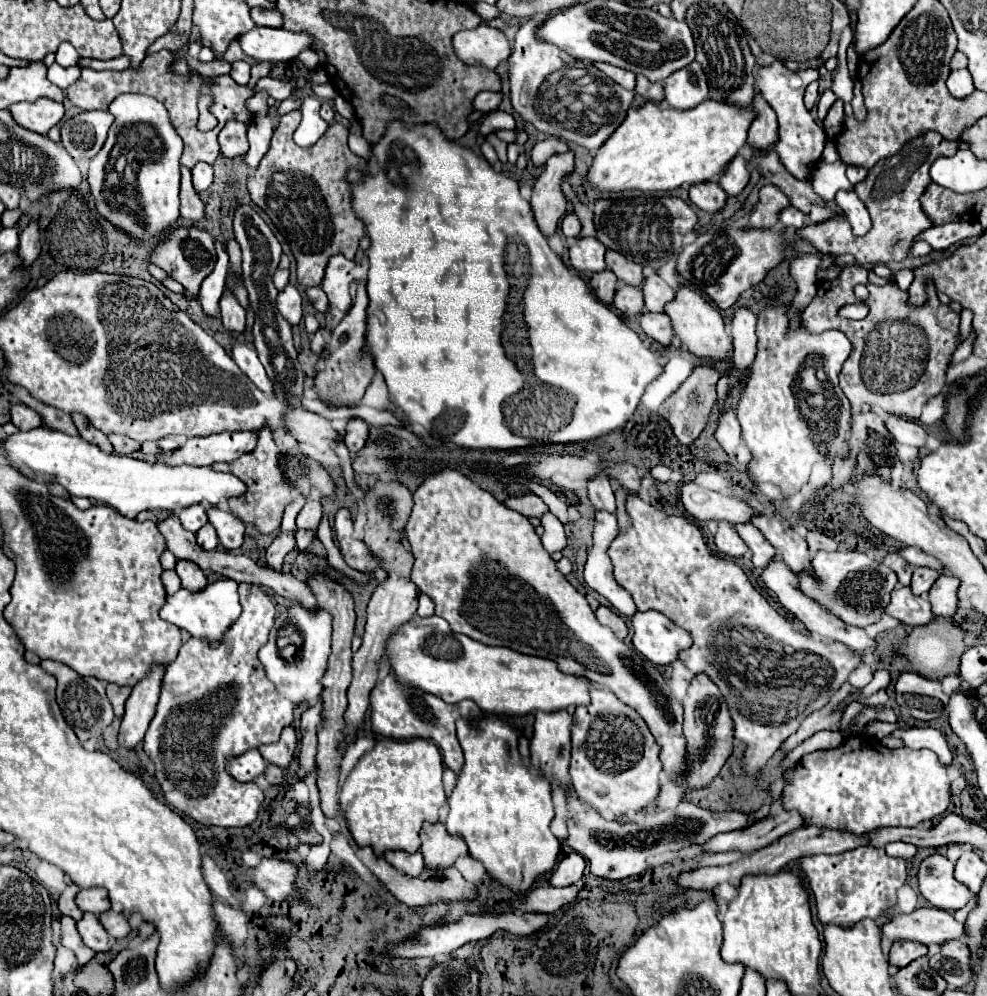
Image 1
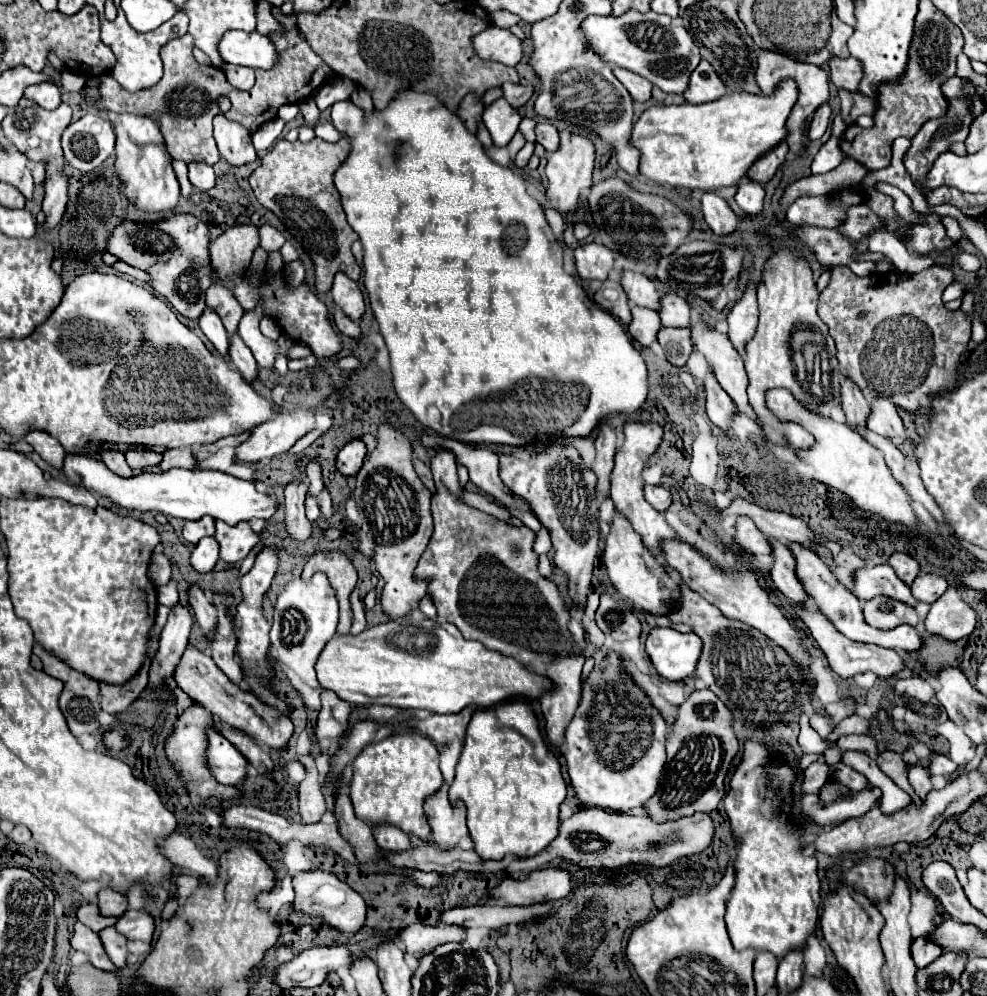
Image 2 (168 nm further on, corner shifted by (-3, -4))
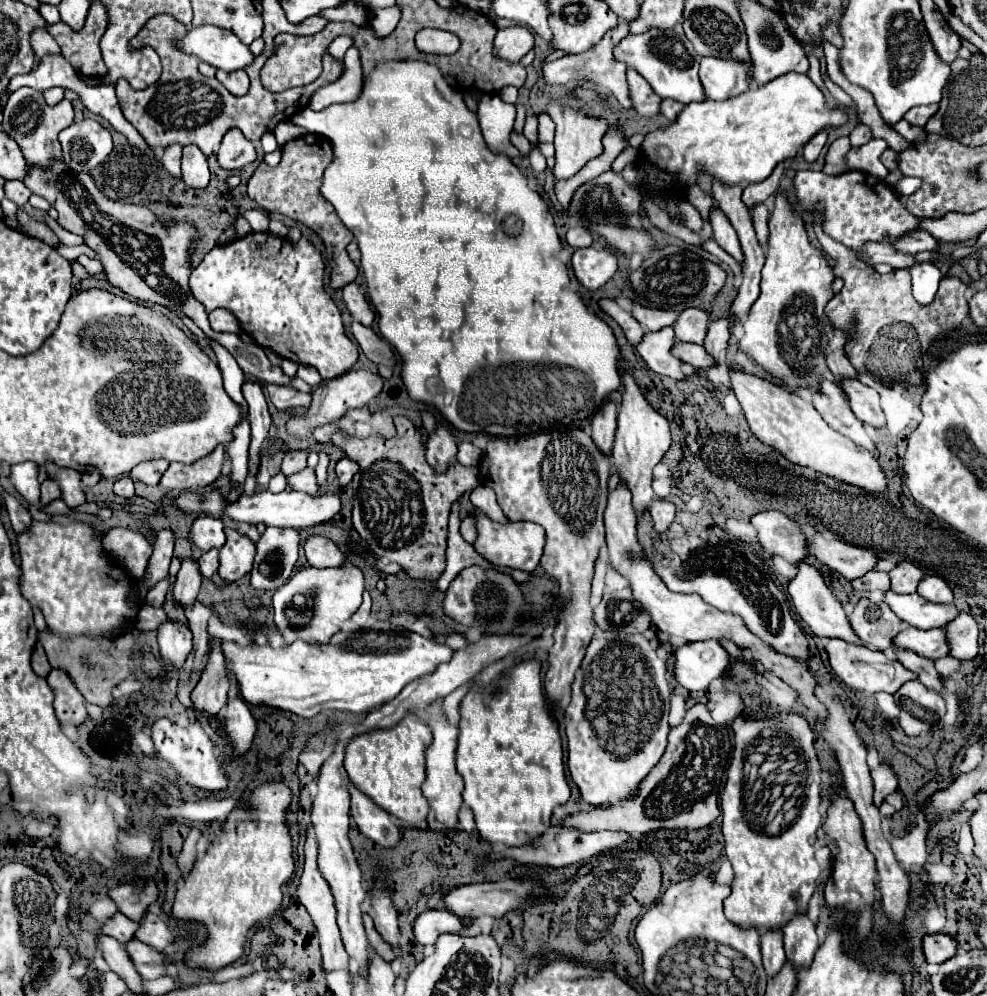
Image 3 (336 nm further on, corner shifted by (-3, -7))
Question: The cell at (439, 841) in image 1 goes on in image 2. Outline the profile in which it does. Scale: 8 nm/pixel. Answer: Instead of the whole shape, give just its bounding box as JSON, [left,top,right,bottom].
[424,782,468,848]

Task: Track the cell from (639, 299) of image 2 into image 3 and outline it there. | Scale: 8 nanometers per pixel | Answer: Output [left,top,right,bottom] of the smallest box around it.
[632,303,678,331]

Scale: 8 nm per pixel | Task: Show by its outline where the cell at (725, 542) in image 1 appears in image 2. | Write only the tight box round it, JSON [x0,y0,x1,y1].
[736,516,772,554]

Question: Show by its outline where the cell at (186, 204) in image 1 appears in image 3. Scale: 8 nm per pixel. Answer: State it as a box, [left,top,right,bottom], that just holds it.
[162,145,182,179]

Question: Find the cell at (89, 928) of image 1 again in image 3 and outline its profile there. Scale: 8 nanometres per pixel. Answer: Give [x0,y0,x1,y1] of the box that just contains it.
[126,939,166,979]

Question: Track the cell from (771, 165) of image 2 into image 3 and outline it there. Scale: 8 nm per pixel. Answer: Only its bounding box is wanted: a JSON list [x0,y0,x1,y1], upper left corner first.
[742,163,784,207]

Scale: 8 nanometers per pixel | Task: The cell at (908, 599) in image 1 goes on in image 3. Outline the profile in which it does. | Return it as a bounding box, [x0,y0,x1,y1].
[848,599,904,651]

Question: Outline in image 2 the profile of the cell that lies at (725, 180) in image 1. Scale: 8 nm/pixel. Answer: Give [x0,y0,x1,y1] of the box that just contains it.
[736,178,764,216]

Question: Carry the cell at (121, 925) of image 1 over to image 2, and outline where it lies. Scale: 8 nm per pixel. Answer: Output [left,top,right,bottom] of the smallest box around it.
[116,910,154,942]

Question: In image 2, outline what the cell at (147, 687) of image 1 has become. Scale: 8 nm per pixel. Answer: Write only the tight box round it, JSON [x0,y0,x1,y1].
[150,602,194,686]

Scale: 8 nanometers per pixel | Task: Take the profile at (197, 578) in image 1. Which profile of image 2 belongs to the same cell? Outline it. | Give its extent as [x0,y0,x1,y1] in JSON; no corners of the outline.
[188,586,218,640]

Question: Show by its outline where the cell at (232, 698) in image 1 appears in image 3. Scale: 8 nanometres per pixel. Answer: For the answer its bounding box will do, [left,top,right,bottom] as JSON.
[250,527,300,589]

